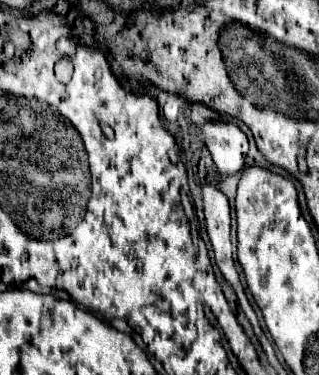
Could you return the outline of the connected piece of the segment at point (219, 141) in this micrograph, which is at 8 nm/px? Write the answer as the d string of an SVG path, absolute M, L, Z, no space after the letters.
M219 121L213 125L194 125L190 129L201 131L201 137L211 151L217 169L225 175L235 175L245 167L245 157L249 151L247 135L229 121Z

